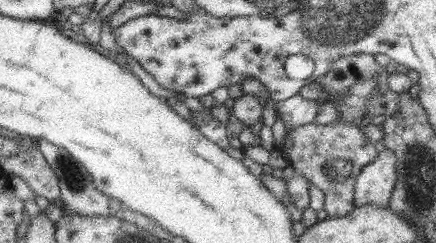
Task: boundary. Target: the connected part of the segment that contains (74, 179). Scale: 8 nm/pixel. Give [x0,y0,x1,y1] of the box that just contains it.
[33,138,111,216]

